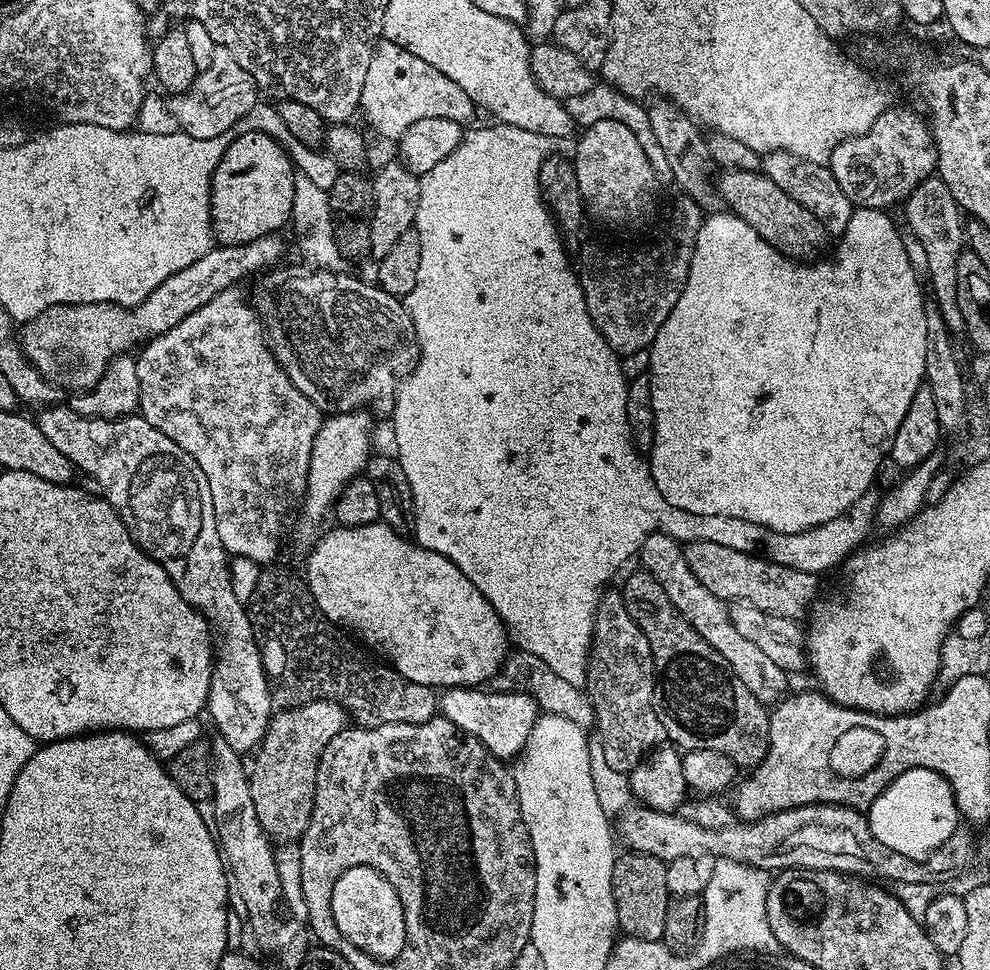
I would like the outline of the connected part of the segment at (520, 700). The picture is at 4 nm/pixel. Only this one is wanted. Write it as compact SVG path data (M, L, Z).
M480 686L443 689L438 696L439 715L444 716L450 722L454 722L454 726L458 726L466 734L478 738L478 742L482 742L482 746L486 746L490 750L490 754L494 754L499 760L511 761L511 756L512 759L519 757L526 738L530 738L530 730L534 730L534 722L538 715L536 702L534 698L528 696L525 692L502 692L499 690L483 692L484 690Z

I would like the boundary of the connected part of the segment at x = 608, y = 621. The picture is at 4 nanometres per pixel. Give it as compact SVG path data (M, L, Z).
M605 591L595 614L584 688L595 706L596 732L604 746L607 763L613 769L628 774L649 752L658 748L667 736L653 698L656 665L649 639L626 610L623 593L612 591Z

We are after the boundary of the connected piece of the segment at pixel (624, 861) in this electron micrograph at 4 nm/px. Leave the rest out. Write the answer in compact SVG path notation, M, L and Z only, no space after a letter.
M628 850L617 855L612 871L612 893L616 904L616 923L624 936L643 940L664 940L666 910L670 899L666 886L667 869L665 861L650 854Z

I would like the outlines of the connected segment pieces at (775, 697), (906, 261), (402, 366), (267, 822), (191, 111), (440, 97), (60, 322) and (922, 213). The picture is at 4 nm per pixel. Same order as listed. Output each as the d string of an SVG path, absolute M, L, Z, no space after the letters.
M652 532L642 542L638 560L644 563L641 564L643 571L651 572L658 586L666 590L666 598L674 602L682 619L694 630L698 630L702 639L710 642L710 646L714 646L722 658L726 658L732 667L732 673L742 682L742 686L746 686L746 690L750 690L750 694L754 694L754 698L761 700L765 706L772 706L789 691L789 673L778 667L765 652L758 650L754 642L749 642L728 617L728 604L710 594L710 590L706 590L706 586L694 578L694 570L690 570L690 562L686 562L679 540L670 538L664 532Z
M856 208L844 232L838 236L840 245L837 246L836 253L829 260L817 259L812 262L817 262L817 264L797 262L791 256L783 256L778 250L774 250L774 246L770 246L770 242L766 242L766 238L762 238L762 234L758 234L758 230L754 230L754 226L750 226L742 217L733 214L731 211L723 211L714 213L709 220L707 217L701 223L696 241L692 247L690 270L686 274L682 294L678 298L678 302L674 302L674 310L670 310L666 322L662 322L658 334L652 339L650 351L647 353L647 356L649 356L646 372L650 376L650 402L654 410L654 434L652 435L652 447L650 449L652 477L658 486L658 490L662 490L662 498L666 498L666 502L670 502L670 506L678 506L678 510L690 510L691 514L726 514L732 518L745 519L746 522L761 524L774 532L808 530L820 523L847 513L852 504L872 488L870 486L880 472L880 463L886 460L886 457L891 453L894 434L898 434L898 426L902 426L902 418L906 418L906 410L910 408L910 402L914 400L914 394L924 384L924 371L926 370L926 314L924 313L926 301L924 301L924 296L926 300L926 292L925 289L924 292L920 289L921 277L916 276L914 266L910 266L910 258L906 254L906 246L904 245L904 236L902 232L896 229L896 224L888 217L889 213L887 211L879 208Z
M311 266L284 267L273 267L264 274L269 276L259 277L261 280L256 284L256 293L251 293L250 303L264 325L274 358L290 382L294 382L294 386L302 390L302 394L306 394L306 398L310 398L310 402L314 402L314 406L318 406L324 414L367 408L373 413L391 413L400 381L412 373L420 357L414 322L405 301L375 283L367 284L349 274L327 272L325 268Z
M315 700L281 708L268 723L256 761L250 764L250 790L258 822L273 841L299 841L314 810L314 790L318 782L318 762L330 742L349 723L343 704L334 700Z
M216 47L214 58L210 58L210 66L197 71L194 82L185 92L175 93L171 97L170 107L179 131L185 132L190 138L218 138L228 136L239 125L244 115L257 104L258 96L256 95L258 95L256 79L246 70L242 70L238 62L234 62L234 54L230 54L230 50Z
M381 39L372 49L370 70L366 70L366 86L362 86L360 108L378 135L396 142L407 128L414 126L414 122L422 122L422 118L450 118L462 126L467 125L474 111L474 103L464 89L429 63L422 62L402 46Z
M273 234L254 238L254 242L245 244L214 246L202 254L198 262L186 266L186 270L170 274L170 278L166 278L158 290L133 308L124 308L120 304L59 304L48 308L23 325L24 353L46 379L59 382L69 389L72 387L72 390L91 390L115 356L123 356L132 347L135 349L153 336L161 336L166 330L178 326L182 318L206 306L206 302L210 302L210 298L222 290L239 285L239 280L246 276L279 265L280 255L284 252L282 237Z
M932 176L922 181L903 201L904 220L909 224L911 235L922 242L922 250L926 250L928 259L927 283L932 283L930 296L934 301L934 307L944 319L949 333L960 334L964 331L964 319L962 312L958 310L958 270L956 263L962 249L966 244L966 228L963 219L960 220L960 207L949 187L938 176Z

